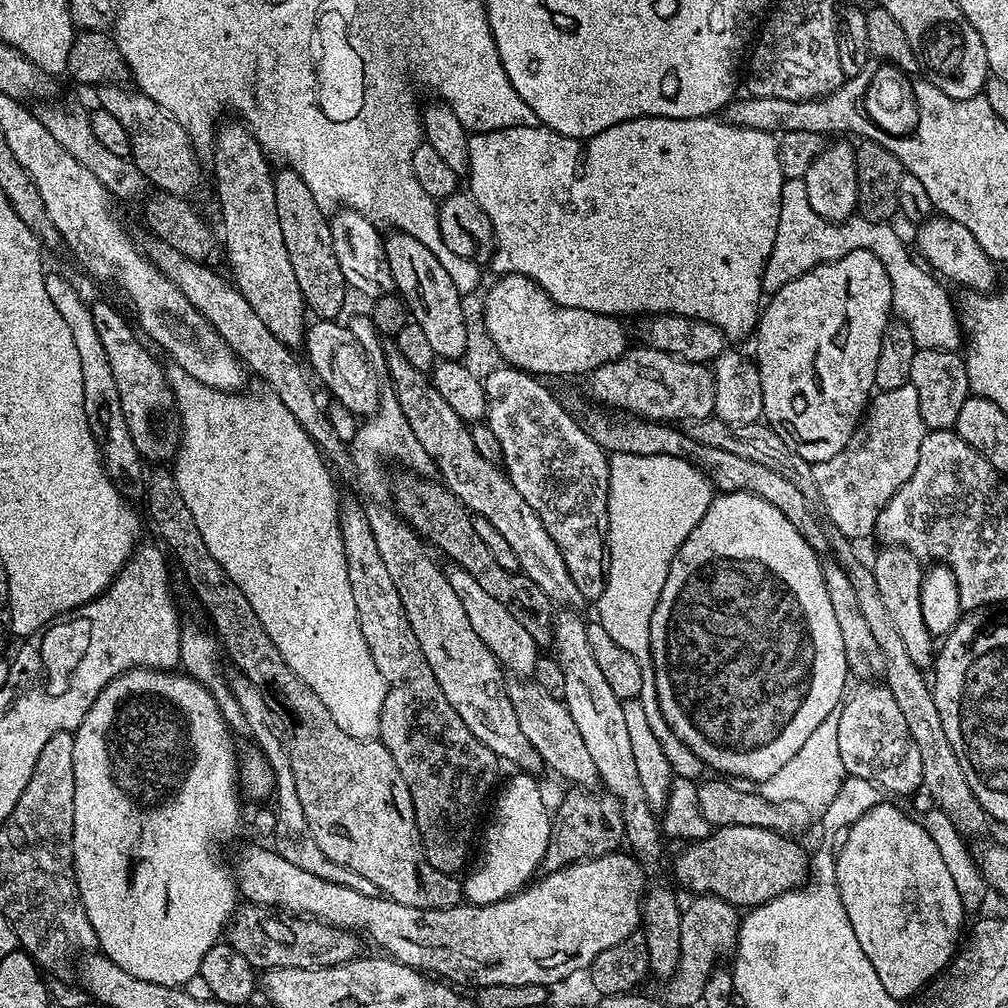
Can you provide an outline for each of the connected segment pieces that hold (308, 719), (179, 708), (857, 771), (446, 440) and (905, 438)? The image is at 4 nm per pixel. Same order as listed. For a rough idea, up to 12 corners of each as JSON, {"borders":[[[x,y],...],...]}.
{"borders":[[[175,475],[148,480],[235,671],[266,698],[322,854],[380,896],[455,908],[410,790],[284,665],[214,562]],[[116,676],[74,733],[72,871],[99,951],[197,975],[242,816],[194,677]],[[886,686],[843,701],[847,775],[880,790],[924,783],[922,754]],[[394,346],[390,387],[443,485],[510,542],[520,572],[584,596],[539,514]],[[912,384],[877,391],[812,465],[839,535],[873,535],[925,435]]]}

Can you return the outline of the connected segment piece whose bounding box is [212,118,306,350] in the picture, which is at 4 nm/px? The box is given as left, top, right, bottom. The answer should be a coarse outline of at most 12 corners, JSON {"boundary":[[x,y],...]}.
{"boundary":[[232,118],[212,172],[236,288],[299,349],[294,278],[269,157]]}

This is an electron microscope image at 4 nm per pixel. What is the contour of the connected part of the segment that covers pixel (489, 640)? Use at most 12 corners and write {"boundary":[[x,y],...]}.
{"boundary":[[466,570],[447,573],[505,673],[531,677],[537,644]]}

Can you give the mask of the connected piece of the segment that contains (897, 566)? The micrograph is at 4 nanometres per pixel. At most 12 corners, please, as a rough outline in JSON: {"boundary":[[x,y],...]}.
{"boundary":[[884,546],[870,567],[910,662],[934,664],[922,561]]}

